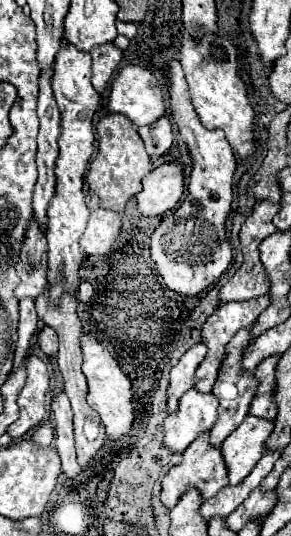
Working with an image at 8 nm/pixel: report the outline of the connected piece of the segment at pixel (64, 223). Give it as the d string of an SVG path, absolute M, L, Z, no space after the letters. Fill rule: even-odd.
M67 45L55 57L55 75L51 87L61 113L61 135L59 135L59 157L55 161L55 197L51 199L51 209L47 209L47 241L49 241L49 289L51 301L59 301L65 291L75 293L79 281L79 267L83 263L83 253L79 247L79 237L89 221L87 199L83 195L83 173L95 151L93 115L99 105L99 95L91 85L91 55L81 53L75 45Z

